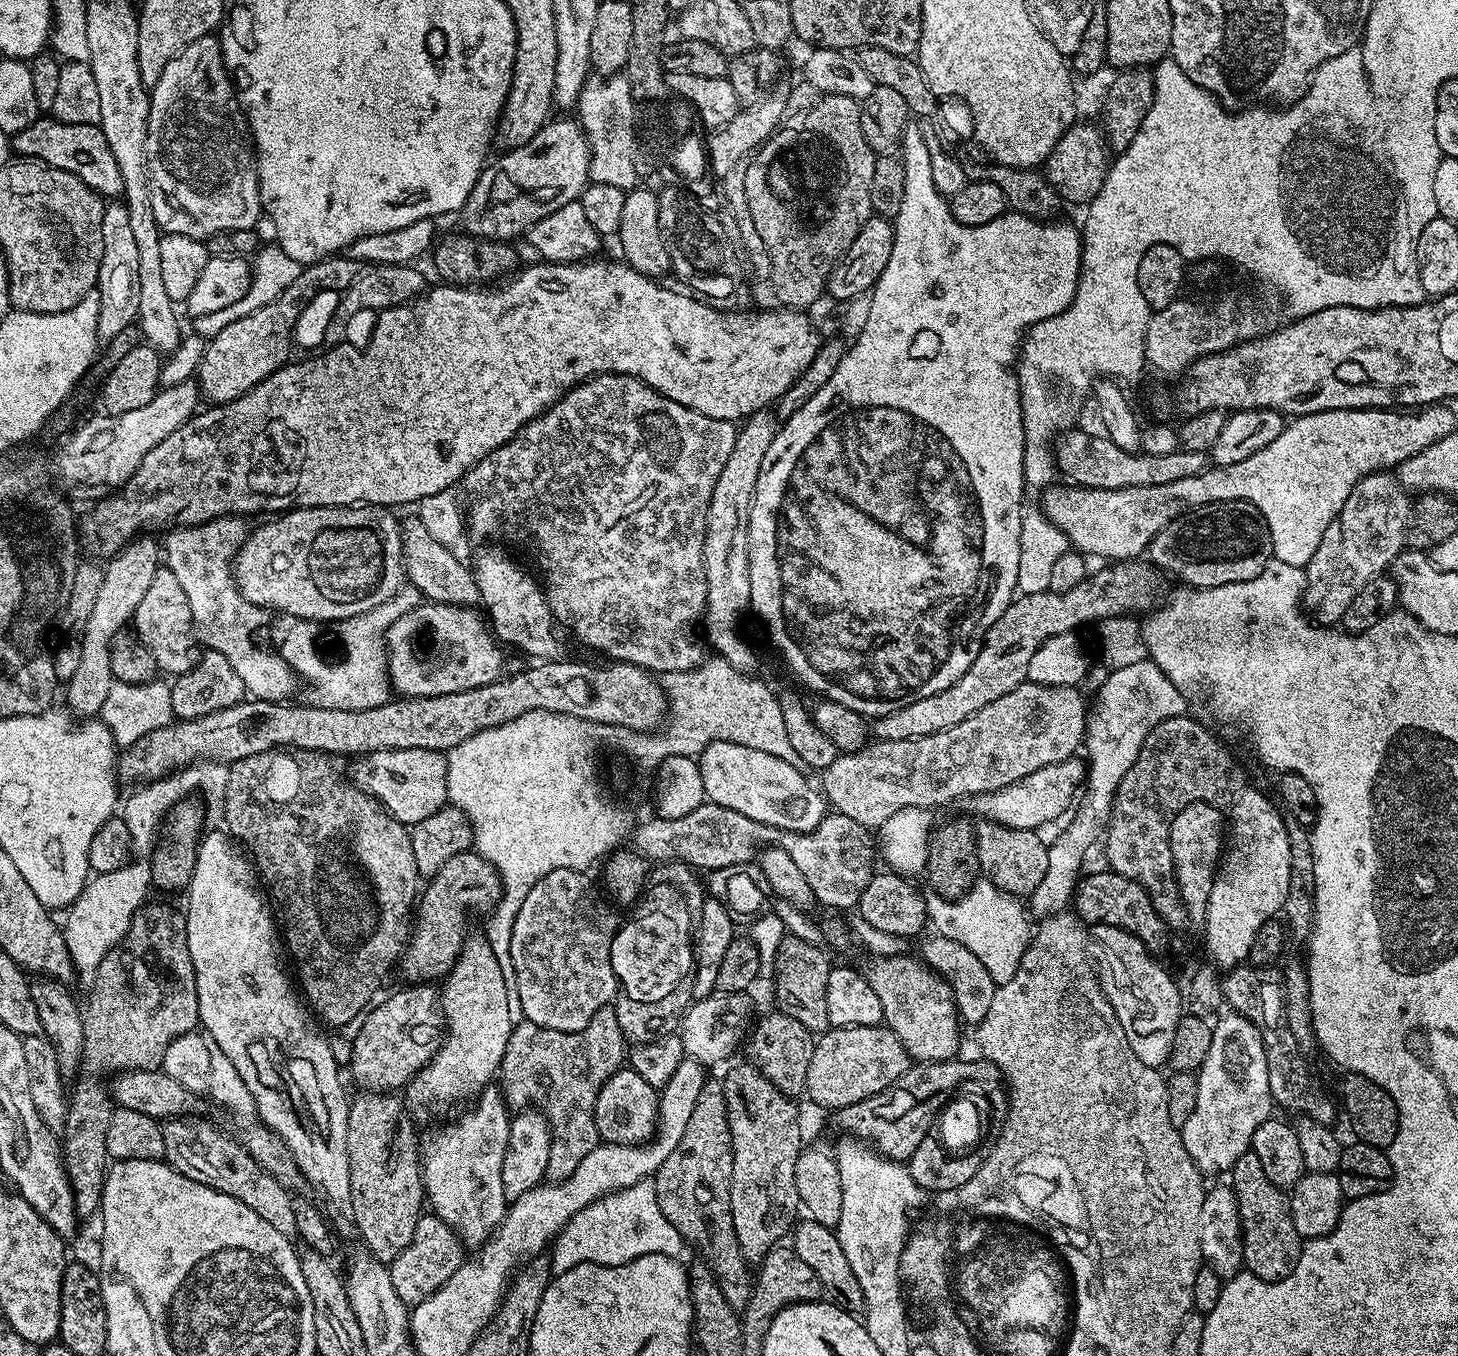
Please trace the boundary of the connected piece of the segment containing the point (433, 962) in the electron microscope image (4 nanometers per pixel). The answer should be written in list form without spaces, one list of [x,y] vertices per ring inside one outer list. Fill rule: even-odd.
[[[474,850],[454,854],[454,858],[450,858],[446,866],[427,881],[419,897],[414,927],[398,961],[398,972],[400,968],[400,976],[405,980],[403,983],[411,986],[443,981],[460,957],[466,939],[464,927],[468,924],[468,912],[487,913],[495,908],[500,893],[500,875],[486,858]]]

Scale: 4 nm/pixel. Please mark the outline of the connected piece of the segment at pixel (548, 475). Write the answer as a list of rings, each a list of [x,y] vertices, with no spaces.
[[[607,372],[604,376],[593,376],[592,379],[584,381],[577,388],[571,388],[568,393],[556,404],[548,407],[538,418],[531,420],[518,435],[510,442],[506,442],[498,450],[486,454],[482,462],[478,462],[471,468],[462,481],[462,500],[466,505],[466,528],[469,533],[473,532],[480,540],[505,540],[508,544],[517,544],[520,548],[529,548],[536,564],[540,567],[539,579],[542,581],[544,596],[548,600],[548,611],[551,612],[553,621],[564,628],[569,628],[582,643],[601,652],[604,658],[621,664],[633,664],[639,668],[646,668],[653,674],[665,672],[689,672],[700,667],[706,659],[706,640],[702,635],[702,621],[704,618],[704,607],[706,606],[706,570],[704,569],[704,539],[706,538],[706,514],[710,506],[710,494],[714,494],[714,486],[718,483],[718,474],[722,474],[722,466],[726,466],[726,458],[730,458],[730,450],[734,450],[734,442],[738,428],[733,421],[719,420],[718,418],[706,418],[706,414],[698,414],[662,393],[656,392],[650,386],[646,386],[641,380],[633,376],[619,376],[613,372]]]

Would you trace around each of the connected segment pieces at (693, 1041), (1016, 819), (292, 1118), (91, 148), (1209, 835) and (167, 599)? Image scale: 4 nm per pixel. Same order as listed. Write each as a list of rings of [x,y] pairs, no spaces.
[[[721,993],[690,1004],[678,1032],[685,1055],[704,1066],[724,1061],[740,1042],[743,1043],[751,1027],[754,1008],[750,997],[749,993]]]
[[[1083,759],[1063,760],[1050,766],[1042,766],[1042,770],[1034,770],[1018,782],[1006,786],[997,792],[983,792],[967,797],[963,801],[969,817],[980,820],[993,820],[1002,826],[1011,828],[1043,829],[1043,824],[1052,824],[1064,811],[1071,809],[1074,797],[1081,791],[1086,779],[1086,764]]]
[[[227,831],[212,832],[208,837],[206,836],[195,845],[195,864],[192,868],[192,877],[186,887],[188,908],[186,907],[187,920],[185,924],[186,934],[189,938],[190,958],[193,959],[194,974],[197,975],[198,1010],[200,1011],[199,1023],[202,1025],[207,1039],[215,1047],[220,1048],[222,1054],[226,1054],[226,1058],[230,1058],[230,1062],[234,1062],[234,1070],[238,1070],[238,1074],[242,1074],[242,1082],[246,1086],[246,1090],[250,1090],[250,1094],[256,1103],[255,1115],[257,1117],[260,1116],[259,1123],[271,1130],[288,1147],[288,1152],[292,1155],[292,1161],[298,1166],[301,1177],[307,1183],[309,1180],[324,1195],[324,1200],[332,1207],[334,1215],[344,1216],[344,1218],[351,1217],[350,1154],[346,1150],[346,1130],[348,1129],[350,1096],[344,1093],[344,1084],[340,1081],[342,1068],[336,1064],[334,1056],[331,1054],[329,1037],[327,1035],[323,1036],[320,1033],[321,1025],[317,1023],[313,1013],[306,1007],[305,1001],[302,999],[301,993],[298,991],[290,972],[290,977],[288,977],[288,972],[284,969],[286,956],[282,951],[282,936],[278,931],[278,920],[274,915],[273,909],[270,907],[269,897],[266,895],[265,889],[262,887],[261,881],[258,879],[249,857],[237,847]]]
[[[41,118],[11,137],[10,148],[17,157],[45,160],[58,170],[80,177],[87,188],[93,188],[101,197],[116,198],[124,191],[118,162],[114,162],[114,154],[110,151],[110,142],[106,142],[106,134],[102,134],[97,125],[63,124],[55,118]]]
[[[1196,800],[1178,813],[1170,830],[1175,884],[1192,918],[1202,918],[1206,914],[1212,882],[1226,848],[1226,816],[1220,812],[1223,811],[1217,805]]]
[[[160,566],[154,574],[130,624],[132,628],[136,627],[136,639],[142,642],[142,646],[146,646],[146,650],[150,650],[161,673],[169,672],[169,677],[175,678],[194,670],[194,666],[200,661],[202,648],[192,630],[190,602],[186,599],[178,578],[174,578],[174,574],[166,566]]]

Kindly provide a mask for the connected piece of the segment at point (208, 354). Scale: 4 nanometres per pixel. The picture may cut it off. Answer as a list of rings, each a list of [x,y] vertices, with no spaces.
[[[347,256],[316,261],[303,267],[299,278],[274,302],[260,307],[252,315],[230,323],[221,333],[211,337],[205,345],[203,360],[196,375],[203,397],[213,405],[228,404],[283,367],[291,357],[290,350],[294,348],[293,331],[306,304],[318,291],[347,291],[363,270],[360,261]]]

